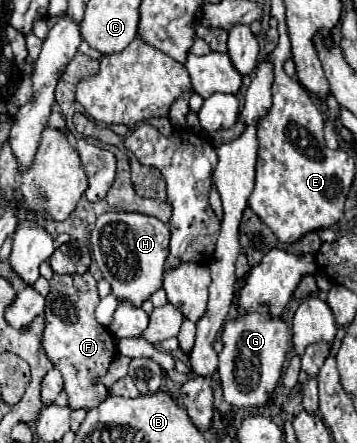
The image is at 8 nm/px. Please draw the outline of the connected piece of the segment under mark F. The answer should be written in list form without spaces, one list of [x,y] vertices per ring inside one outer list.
[[[90,273],[52,275],[50,293],[46,295],[44,307],[46,327],[42,333],[42,349],[46,357],[52,361],[52,365],[62,373],[64,391],[68,395],[68,405],[72,409],[88,411],[100,405],[108,395],[108,389],[102,383],[98,383],[98,379],[108,371],[108,365],[114,359],[116,339],[94,317],[98,301],[100,301],[98,287]]]

